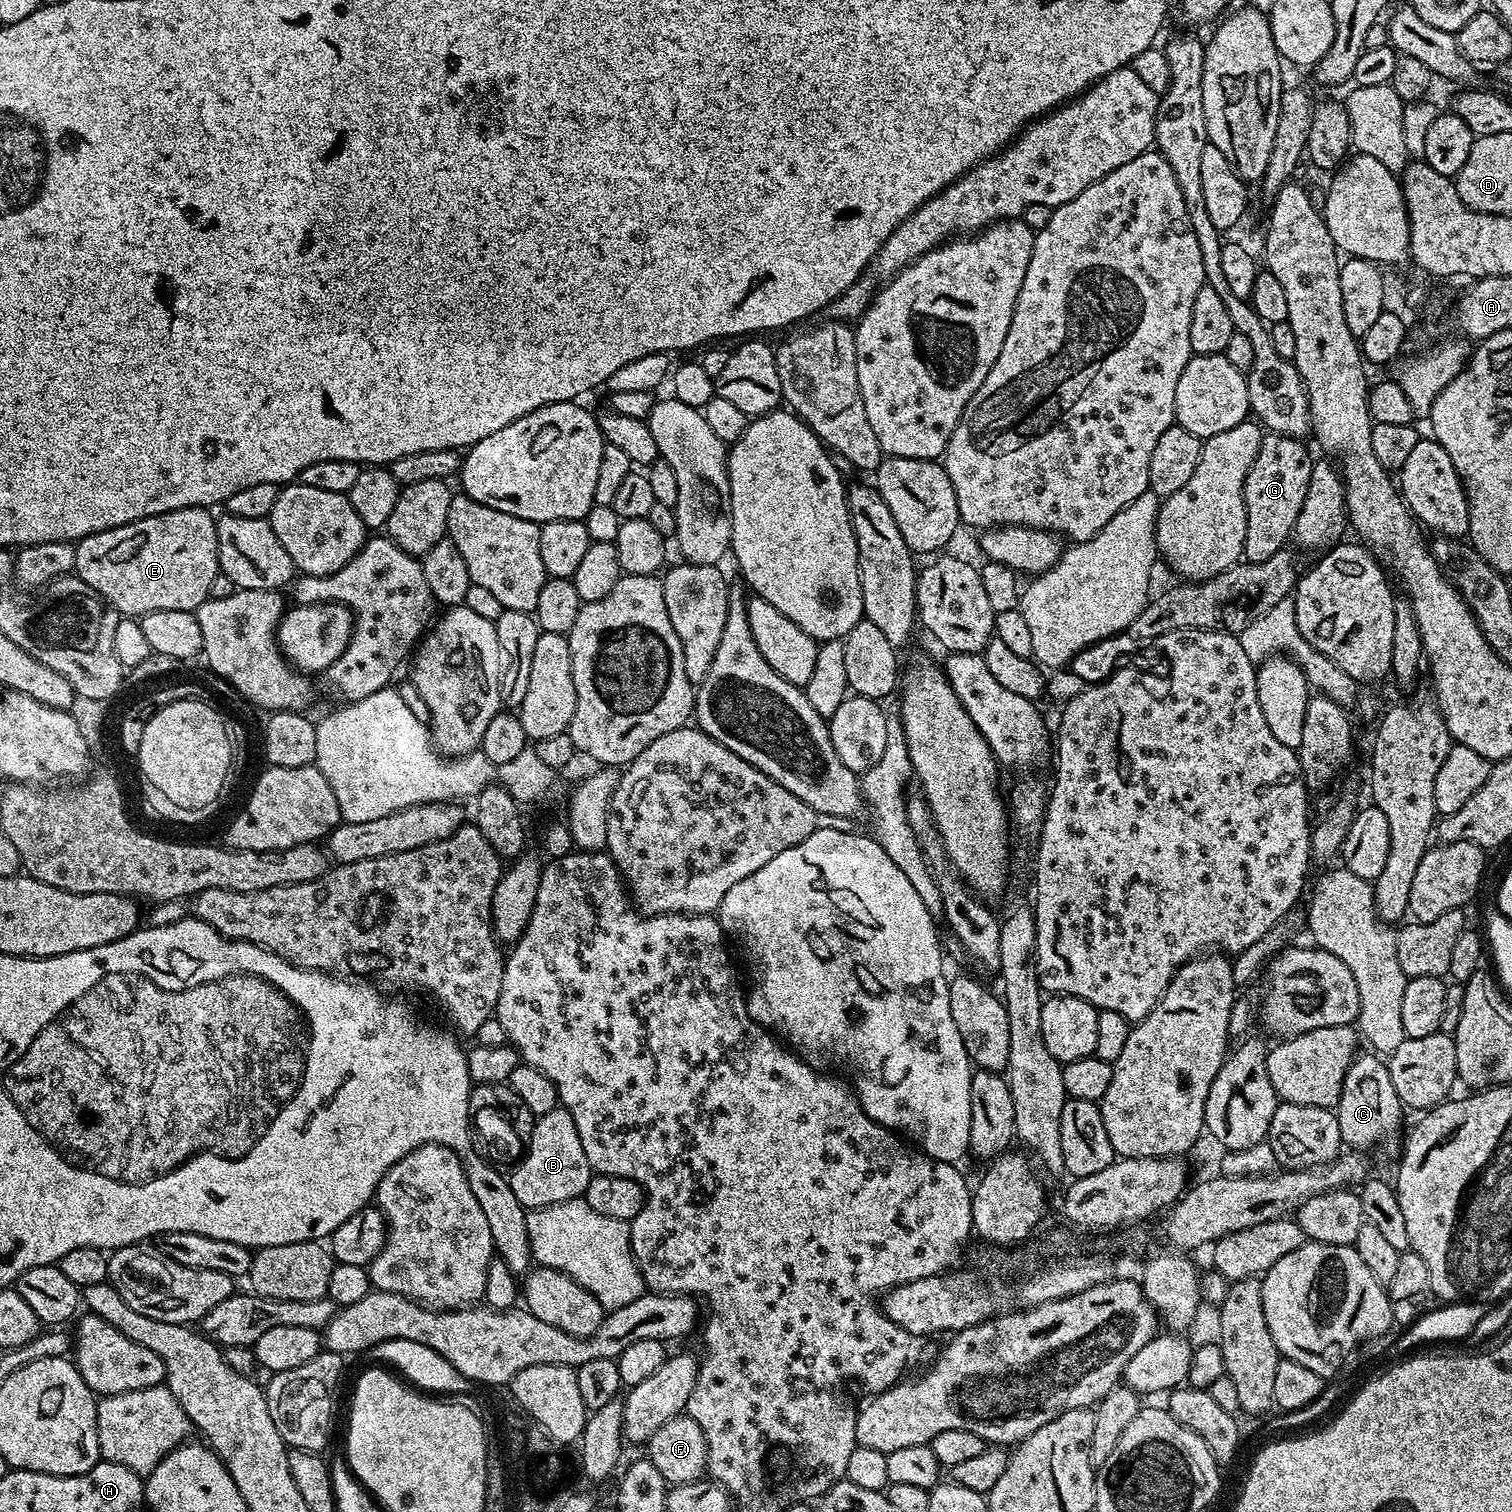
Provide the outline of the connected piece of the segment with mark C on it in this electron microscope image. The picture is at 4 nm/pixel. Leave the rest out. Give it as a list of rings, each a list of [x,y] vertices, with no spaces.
[[[1365,1051],[1352,1059],[1350,1070],[1342,1082],[1342,1094],[1334,1109],[1338,1118],[1338,1130],[1349,1149],[1365,1150],[1364,1148],[1376,1148],[1379,1144],[1384,1144],[1386,1151],[1392,1152],[1395,1148],[1397,1151],[1401,1139],[1400,1119],[1406,1115],[1406,1109],[1400,1103],[1398,1090],[1394,1090],[1387,1063],[1376,1052]]]

